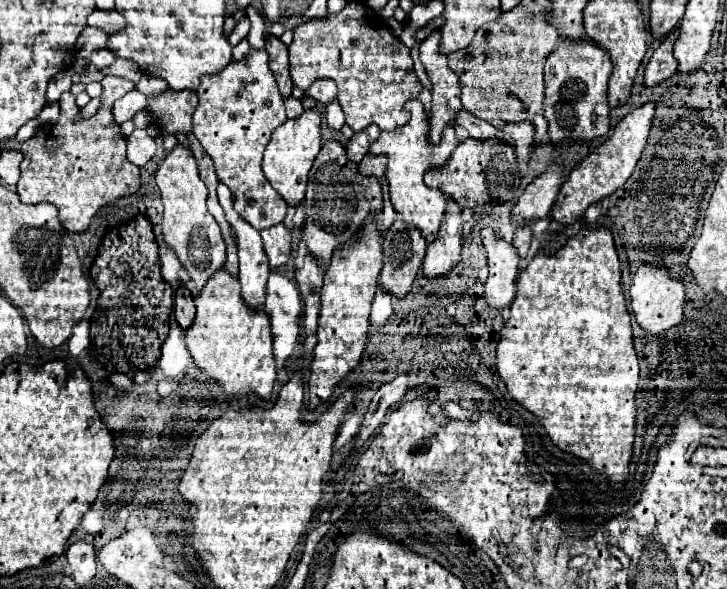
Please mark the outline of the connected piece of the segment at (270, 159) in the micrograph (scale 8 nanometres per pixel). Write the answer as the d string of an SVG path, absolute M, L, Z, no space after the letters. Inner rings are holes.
M315 107L305 109L295 119L287 119L281 127L273 131L271 141L265 147L265 155L263 155L263 173L273 185L273 189L289 205L299 205L299 201L305 197L307 175L319 149L321 149L321 113Z

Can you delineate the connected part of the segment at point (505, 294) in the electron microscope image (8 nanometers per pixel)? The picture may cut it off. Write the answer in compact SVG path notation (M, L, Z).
M491 227L481 229L481 239L487 249L489 277L485 281L485 299L491 307L505 309L517 293L519 253L511 241L497 237Z

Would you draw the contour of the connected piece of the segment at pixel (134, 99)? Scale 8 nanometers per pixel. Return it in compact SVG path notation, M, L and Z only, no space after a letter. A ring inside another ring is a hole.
M131 89L119 101L115 101L115 105L113 105L113 117L121 125L123 121L131 119L141 109L147 109L147 97L139 89Z

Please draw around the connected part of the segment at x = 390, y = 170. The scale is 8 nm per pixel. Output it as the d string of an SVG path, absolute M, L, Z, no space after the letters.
M411 99L403 107L405 107L405 111L411 113L411 119L403 127L397 127L393 131L381 131L379 139L371 145L369 153L373 153L373 155L385 153L389 157L385 177L389 181L391 203L405 217L405 223L409 227L421 229L421 233L425 235L425 239L431 241L431 237L437 233L441 217L445 213L447 195L441 189L427 187L425 181L423 181L423 173L431 165L443 165L451 157L451 153L455 151L455 147L457 147L459 141L455 137L455 127L449 123L443 129L441 141L439 143L431 143L429 141L429 117L425 113L423 103L419 99Z

